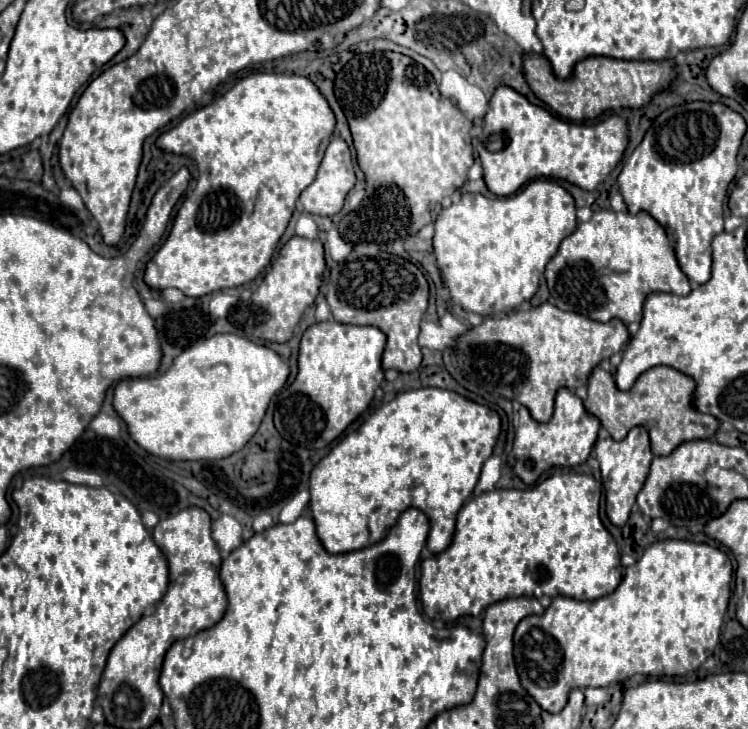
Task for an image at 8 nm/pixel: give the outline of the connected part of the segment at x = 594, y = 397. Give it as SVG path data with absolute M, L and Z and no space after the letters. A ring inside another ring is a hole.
M594 367L588 377L588 397L584 401L584 407L590 415L598 417L602 427L608 429L614 441L622 441L626 433L634 425L642 425L648 429L651 451L654 456L666 456L672 453L680 443L694 441L694 439L712 439L718 431L718 421L712 415L700 413L692 407L692 395L694 395L694 381L672 369L672 367L656 367L656 387L652 381L650 385L632 387L630 391L618 391L614 385L614 379L608 371L602 367ZM616 395L616 399L614 399ZM656 395L656 399L654 399Z

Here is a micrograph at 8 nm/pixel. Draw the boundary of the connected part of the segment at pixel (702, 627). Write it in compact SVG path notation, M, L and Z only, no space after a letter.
M666 539L652 543L644 555L626 567L618 589L594 601L554 597L542 615L528 615L514 631L514 659L522 687L548 711L558 713L574 687L606 687L636 673L640 675L686 675L696 671L714 651L720 639L722 617L730 599L732 563L726 553L706 543Z

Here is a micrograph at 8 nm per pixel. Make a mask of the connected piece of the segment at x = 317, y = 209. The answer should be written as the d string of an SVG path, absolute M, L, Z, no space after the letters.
M334 137L324 153L324 159L320 163L318 175L316 179L302 191L300 195L300 203L304 207L306 213L314 213L314 215L336 215L342 205L344 205L344 197L346 193L354 187L356 183L356 175L354 175L354 167L352 167L352 157L350 157L350 149L346 145L344 139Z

